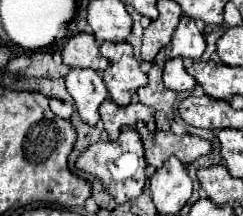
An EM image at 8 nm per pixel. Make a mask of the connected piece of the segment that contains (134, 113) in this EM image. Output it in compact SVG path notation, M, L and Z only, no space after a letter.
M106 98L102 104L100 104L100 116L102 116L102 122L104 122L104 130L108 132L108 136L114 140L118 138L120 134L120 128L124 124L132 126L136 124L138 120L146 120L150 112L150 106L144 106L144 104L130 104L130 106L118 106L114 104L110 98Z

